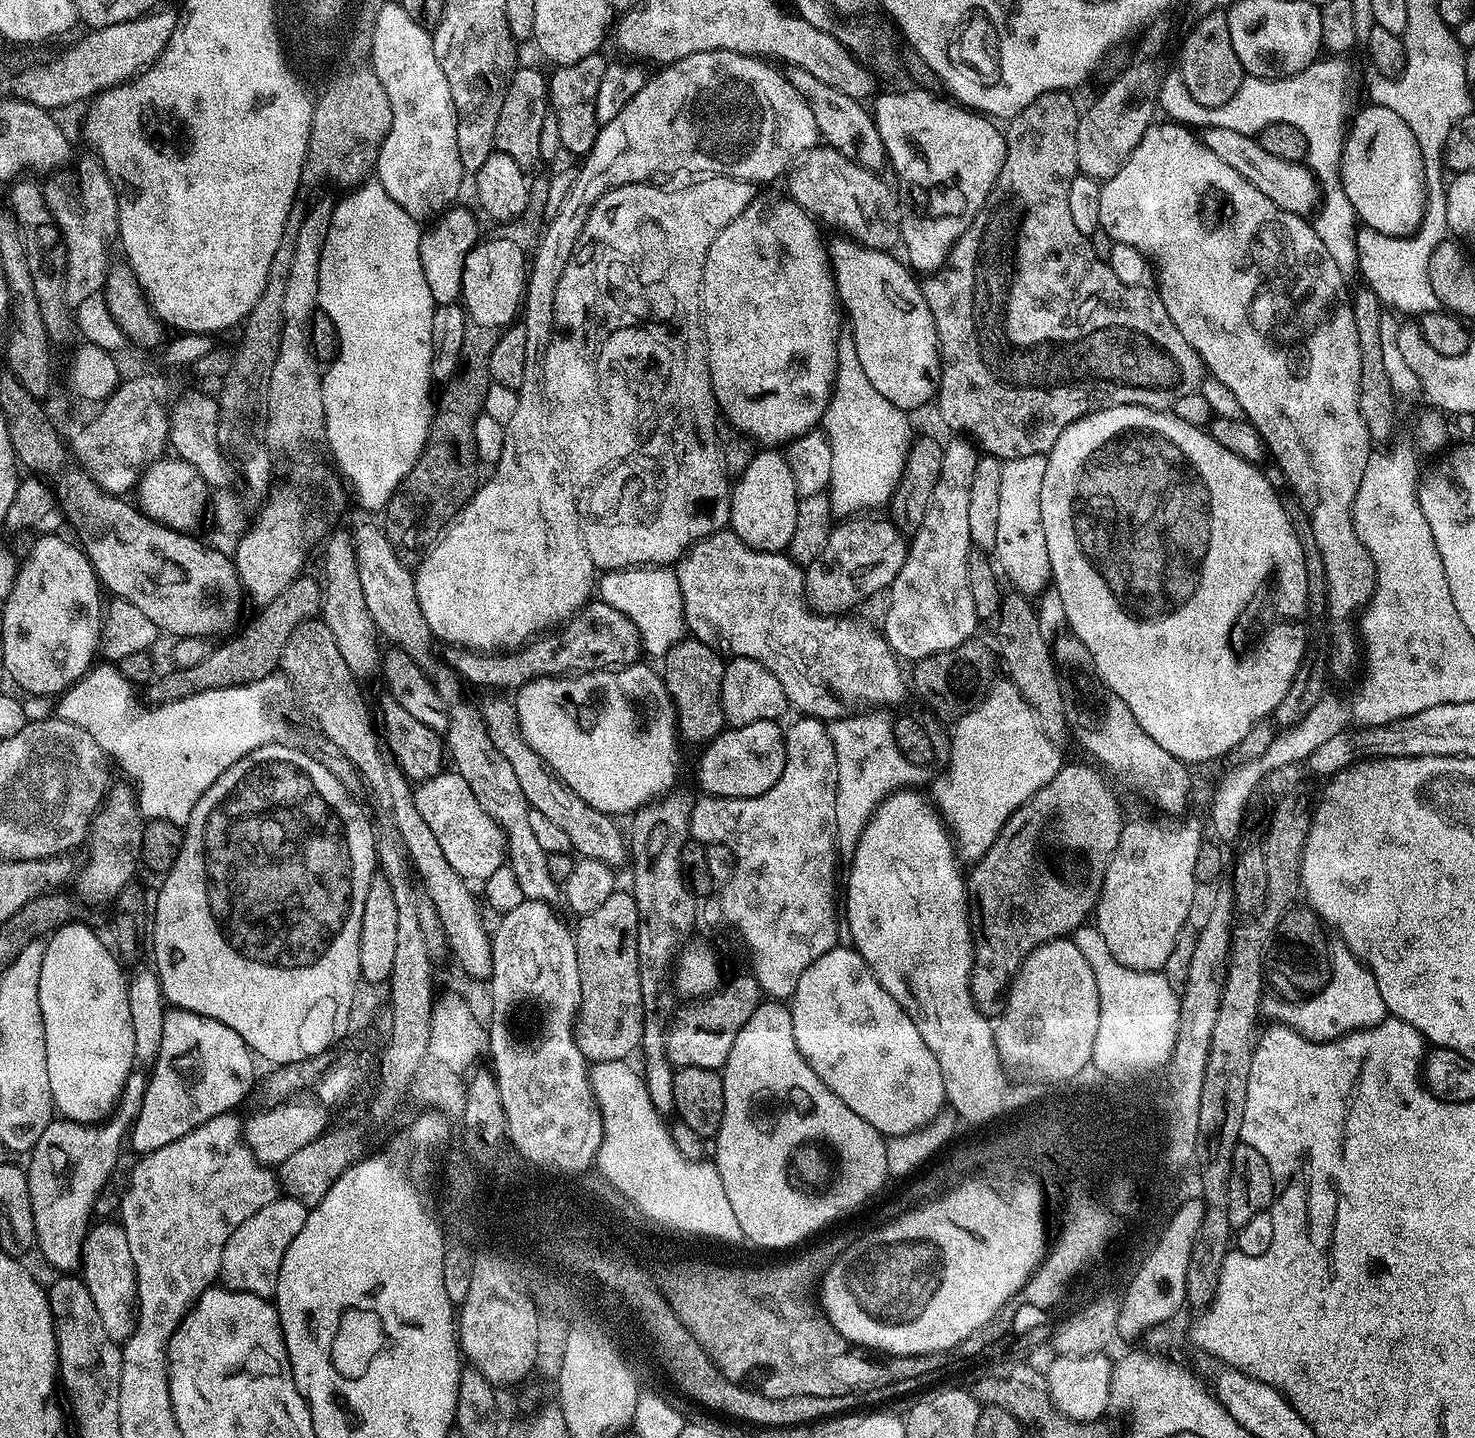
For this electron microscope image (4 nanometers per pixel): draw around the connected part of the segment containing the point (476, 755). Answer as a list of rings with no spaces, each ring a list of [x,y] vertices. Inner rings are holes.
[[[440,666],[434,672],[434,683],[442,702],[448,705],[448,731],[446,733],[446,752],[450,757],[451,767],[470,786],[478,806],[486,810],[493,822],[504,832],[506,845],[506,864],[514,870],[514,878],[522,890],[525,900],[541,900],[543,902],[559,901],[561,889],[550,878],[546,870],[548,854],[538,846],[534,833],[529,825],[529,806],[526,794],[522,794],[522,786],[518,786],[518,778],[510,767],[510,762],[498,754],[494,742],[490,742],[490,734],[486,730],[484,720],[479,711],[468,704],[456,704],[460,700],[462,681],[451,668]]]

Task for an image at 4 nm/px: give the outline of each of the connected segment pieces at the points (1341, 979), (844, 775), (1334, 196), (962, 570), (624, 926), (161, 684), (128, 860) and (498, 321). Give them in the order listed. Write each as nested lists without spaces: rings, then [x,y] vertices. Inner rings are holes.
[[[1343,942],[1334,948],[1334,967],[1330,978],[1324,983],[1324,989],[1309,996],[1302,1006],[1283,999],[1273,999],[1272,1012],[1277,1021],[1290,1022],[1300,1035],[1318,1044],[1327,1044],[1329,1040],[1339,1040],[1350,1032],[1359,1032],[1361,1028],[1373,1028],[1386,1019],[1386,1009],[1382,994],[1378,991],[1378,982],[1364,961],[1359,960]]]
[[[861,714],[828,724],[834,754],[838,758],[838,786],[834,802],[836,846],[848,858],[854,854],[866,822],[885,797],[911,786],[924,786],[920,784],[928,780],[929,769],[925,765],[910,762],[900,754],[898,744],[894,742],[892,720],[884,716],[887,715]]]
[[[1317,58],[1306,70],[1293,76],[1281,76],[1279,80],[1245,75],[1242,86],[1238,86],[1238,94],[1234,94],[1230,102],[1213,108],[1200,108],[1198,114],[1204,126],[1226,126],[1226,130],[1259,134],[1266,126],[1286,122],[1308,137],[1312,160],[1310,171],[1318,185],[1318,211],[1310,223],[1330,258],[1334,258],[1338,270],[1342,270],[1345,278],[1352,278],[1358,272],[1358,221],[1354,206],[1350,206],[1350,198],[1346,198],[1346,190],[1340,181],[1340,155],[1344,149],[1346,121],[1350,116],[1348,68],[1340,61],[1343,59],[1324,59]]]
[[[952,439],[956,440],[944,444],[942,470],[930,506],[926,506],[926,518],[922,518],[911,537],[905,564],[886,592],[888,609],[882,623],[884,639],[897,657],[908,659],[908,662],[954,650],[977,635],[978,621],[966,562],[974,547],[970,538],[969,507],[978,452],[967,439]]]
[[[617,890],[598,906],[598,910],[590,910],[579,917],[580,925],[574,928],[576,953],[578,954],[578,974],[580,975],[580,1010],[576,1014],[576,1041],[582,1050],[585,1060],[601,1064],[611,1060],[627,1061],[631,1052],[640,1047],[642,1038],[642,1022],[644,1007],[642,1006],[642,986],[638,978],[638,930],[640,915],[636,899],[631,891]],[[612,1004],[620,1004],[620,1016],[616,1016],[616,1008]]]
[[[301,574],[292,581],[290,586],[286,586],[286,590],[282,590],[282,594],[278,594],[278,598],[274,598],[274,602],[263,605],[257,612],[260,613],[241,630],[240,636],[226,641],[225,644],[219,645],[217,643],[213,647],[212,653],[205,660],[198,662],[194,666],[177,667],[172,670],[176,672],[162,677],[160,681],[157,679],[150,688],[154,698],[153,701],[181,700],[186,696],[193,696],[195,692],[205,692],[211,688],[233,688],[239,684],[254,684],[269,679],[273,675],[271,672],[280,668],[282,650],[286,650],[286,642],[290,642],[290,634],[294,634],[294,630],[302,622],[317,619],[321,615],[320,585],[313,577],[311,580],[307,574]]]
[[[127,783],[111,789],[106,807],[101,811],[98,819],[93,823],[90,833],[92,844],[92,861],[88,869],[80,878],[81,897],[92,902],[111,901],[119,896],[120,891],[133,883],[136,864],[141,863],[142,834],[146,823],[140,814],[140,807],[136,804],[136,793]],[[125,784],[125,785],[124,785]],[[128,787],[128,788],[127,788]],[[89,896],[89,897],[88,897]]]
[[[507,236],[479,241],[467,255],[466,264],[463,267],[463,290],[461,299],[467,317],[471,323],[480,328],[503,329],[513,323],[519,315],[524,293],[526,291],[528,258],[522,250],[523,245]]]

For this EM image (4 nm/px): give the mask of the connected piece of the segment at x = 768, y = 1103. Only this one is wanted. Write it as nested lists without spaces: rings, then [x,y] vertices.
[[[762,1002],[758,1006],[758,1010],[754,1010],[754,1014],[750,1014],[750,1022],[746,1022],[746,1026],[742,1026],[742,1030],[738,1030],[738,1038],[734,1038],[734,1046],[730,1046],[730,1054],[726,1058],[722,1069],[724,1077],[724,1113],[722,1114],[722,1122],[720,1130],[714,1137],[716,1143],[716,1157],[714,1163],[718,1174],[722,1178],[722,1190],[726,1190],[726,1198],[730,1198],[730,1207],[734,1210],[734,1218],[738,1218],[738,1226],[742,1226],[744,1231],[744,1240],[747,1243],[757,1244],[760,1248],[792,1248],[795,1244],[803,1242],[807,1236],[812,1236],[815,1232],[823,1230],[827,1224],[832,1224],[835,1220],[840,1220],[843,1216],[851,1214],[855,1208],[860,1208],[880,1187],[883,1186],[884,1180],[889,1179],[888,1167],[886,1166],[886,1150],[888,1149],[885,1137],[881,1136],[878,1130],[874,1130],[874,1126],[870,1126],[870,1122],[866,1122],[866,1118],[858,1118],[858,1114],[854,1114],[854,1110],[850,1110],[850,1106],[846,1106],[846,1102],[842,1102],[842,1098],[838,1098],[838,1094],[834,1094],[830,1090],[830,1086],[826,1086],[826,1082],[822,1082],[822,1078],[818,1078],[818,1074],[814,1074],[814,1070],[806,1062],[806,1058],[802,1058],[802,1054],[798,1050],[798,1042],[794,1042],[794,1026],[792,1025],[792,1009],[784,1002]]]

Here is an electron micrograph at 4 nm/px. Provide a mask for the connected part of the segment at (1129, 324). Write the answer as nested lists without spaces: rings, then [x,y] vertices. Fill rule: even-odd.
[[[1068,90],[1047,92],[1034,98],[1034,102],[1026,106],[1026,110],[1012,117],[1004,132],[1006,158],[990,190],[988,201],[984,203],[984,210],[977,214],[966,234],[956,240],[950,253],[950,266],[931,275],[922,284],[926,306],[930,306],[930,314],[934,314],[934,326],[940,347],[940,390],[936,394],[935,407],[940,407],[940,416],[946,427],[956,431],[953,433],[971,438],[981,449],[984,447],[983,451],[987,455],[997,456],[1002,462],[1026,458],[1030,454],[1045,455],[1054,446],[1054,442],[1058,442],[1062,430],[1066,430],[1068,424],[1101,408],[1133,404],[1143,408],[1171,409],[1178,398],[1199,393],[1200,383],[1206,378],[1202,358],[1194,350],[1194,346],[1190,346],[1190,342],[1182,338],[1182,333],[1178,331],[1178,326],[1174,326],[1170,314],[1166,314],[1166,306],[1159,291],[1152,289],[1151,292],[1148,286],[1126,286],[1118,282],[1118,277],[1114,270],[1110,270],[1107,259],[1102,258],[1101,253],[1100,256],[1096,253],[1093,241],[1084,236],[1078,226],[1074,226],[1070,215],[1068,184],[1078,175],[1076,131],[1082,112],[1079,107],[1076,109],[1076,100],[1072,96],[1075,95]]]

